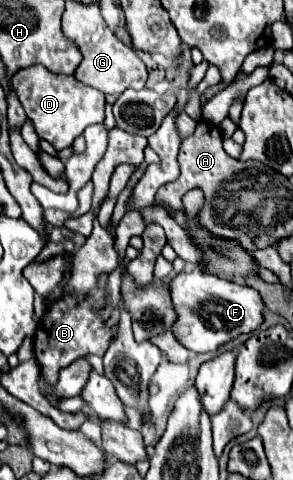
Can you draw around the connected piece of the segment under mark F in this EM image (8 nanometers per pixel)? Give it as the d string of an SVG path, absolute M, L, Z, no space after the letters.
M200 268L176 274L170 284L170 294L178 312L174 334L192 352L216 352L222 344L238 338L240 334L250 334L264 322L264 302L260 292L246 284L234 284L212 274L204 274Z

